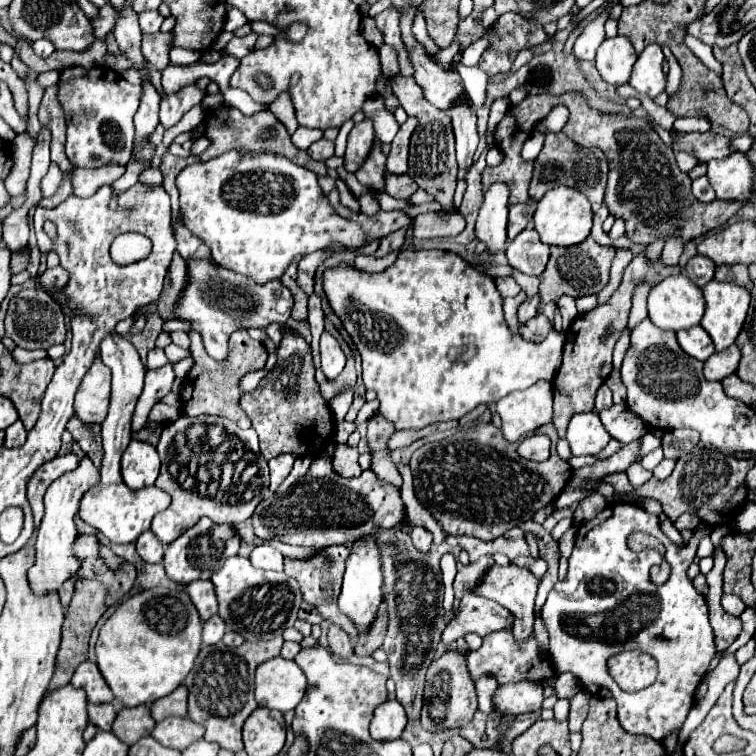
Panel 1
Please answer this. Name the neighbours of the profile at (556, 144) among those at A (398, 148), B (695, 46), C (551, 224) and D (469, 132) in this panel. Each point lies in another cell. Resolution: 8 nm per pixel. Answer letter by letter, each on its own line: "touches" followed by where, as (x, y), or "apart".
A: apart
B: apart
C: touches (571, 188)
D: apart

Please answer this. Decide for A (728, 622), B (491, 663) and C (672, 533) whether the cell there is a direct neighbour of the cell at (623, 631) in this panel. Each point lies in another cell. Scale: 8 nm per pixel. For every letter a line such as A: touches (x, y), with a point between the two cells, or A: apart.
A: touches (710, 624)
B: touches (552, 661)
C: touches (665, 534)

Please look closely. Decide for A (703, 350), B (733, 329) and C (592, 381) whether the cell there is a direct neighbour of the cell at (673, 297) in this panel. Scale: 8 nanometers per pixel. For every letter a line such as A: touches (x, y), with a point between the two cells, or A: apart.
A: touches (688, 328)
B: touches (704, 305)
C: touches (665, 277)

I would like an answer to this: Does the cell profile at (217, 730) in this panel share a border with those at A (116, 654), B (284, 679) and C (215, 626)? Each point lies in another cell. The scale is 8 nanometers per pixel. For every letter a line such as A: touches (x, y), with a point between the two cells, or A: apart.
A: touches (193, 665)
B: touches (254, 677)
C: touches (212, 644)

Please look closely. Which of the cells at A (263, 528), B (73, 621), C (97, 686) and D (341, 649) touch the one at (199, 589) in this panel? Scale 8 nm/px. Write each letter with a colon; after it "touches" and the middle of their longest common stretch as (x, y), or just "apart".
A: apart
B: apart
C: apart
D: apart

